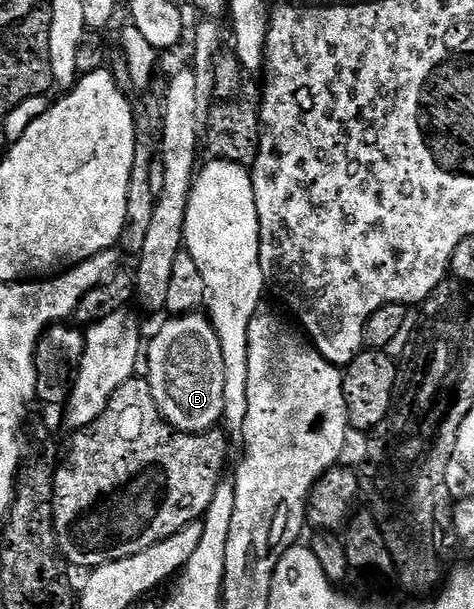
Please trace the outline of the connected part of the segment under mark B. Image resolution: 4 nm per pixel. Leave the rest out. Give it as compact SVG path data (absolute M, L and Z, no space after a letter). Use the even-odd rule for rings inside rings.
M201 313L166 318L166 323L147 343L149 372L147 378L155 405L162 417L176 429L188 435L208 433L222 422L223 349L213 328L213 322Z

